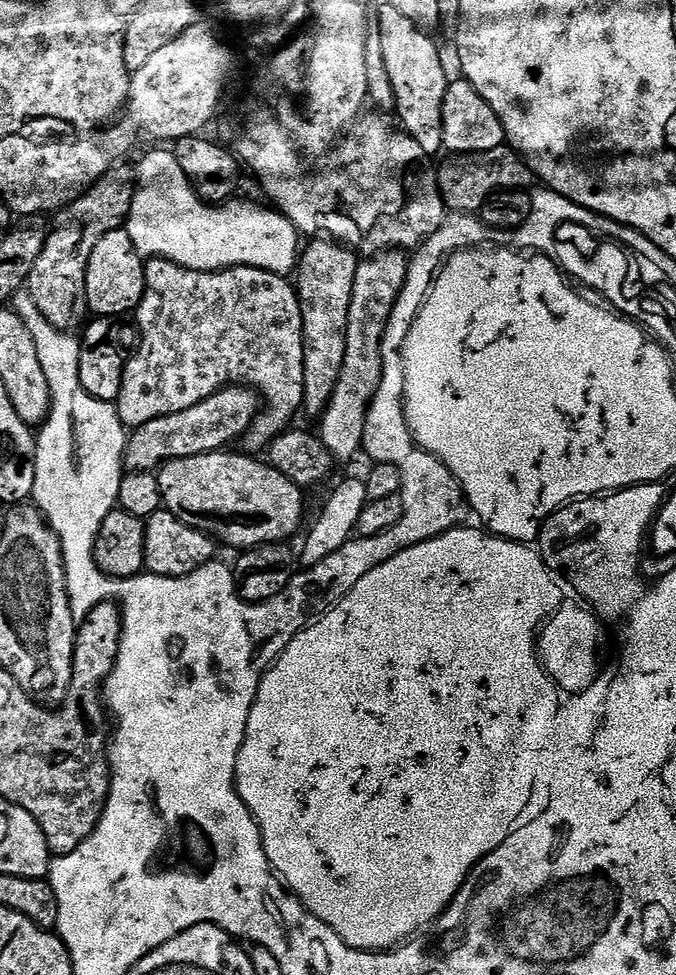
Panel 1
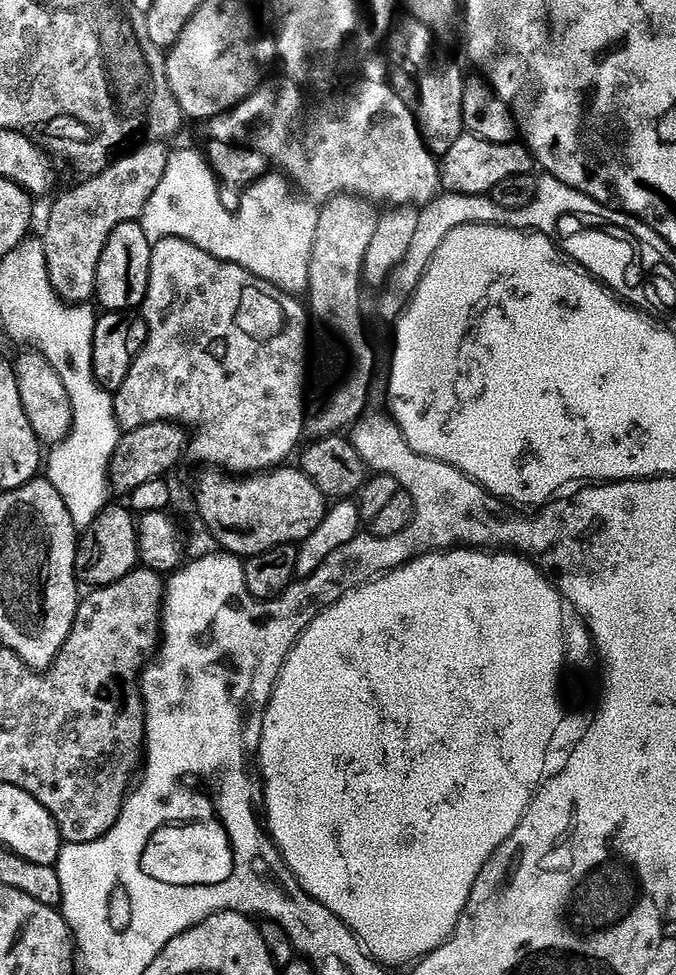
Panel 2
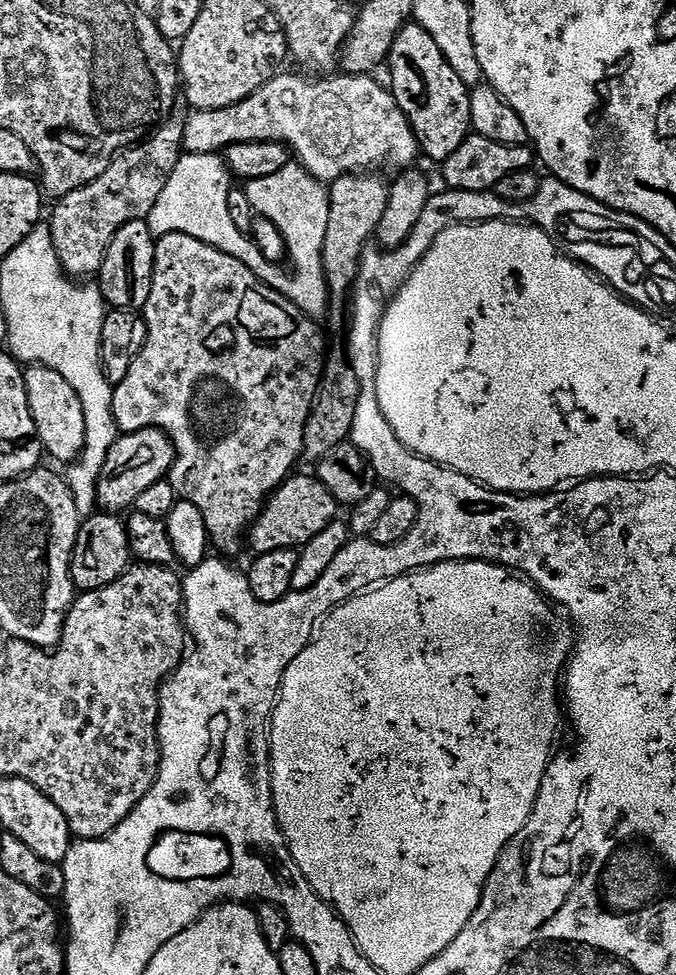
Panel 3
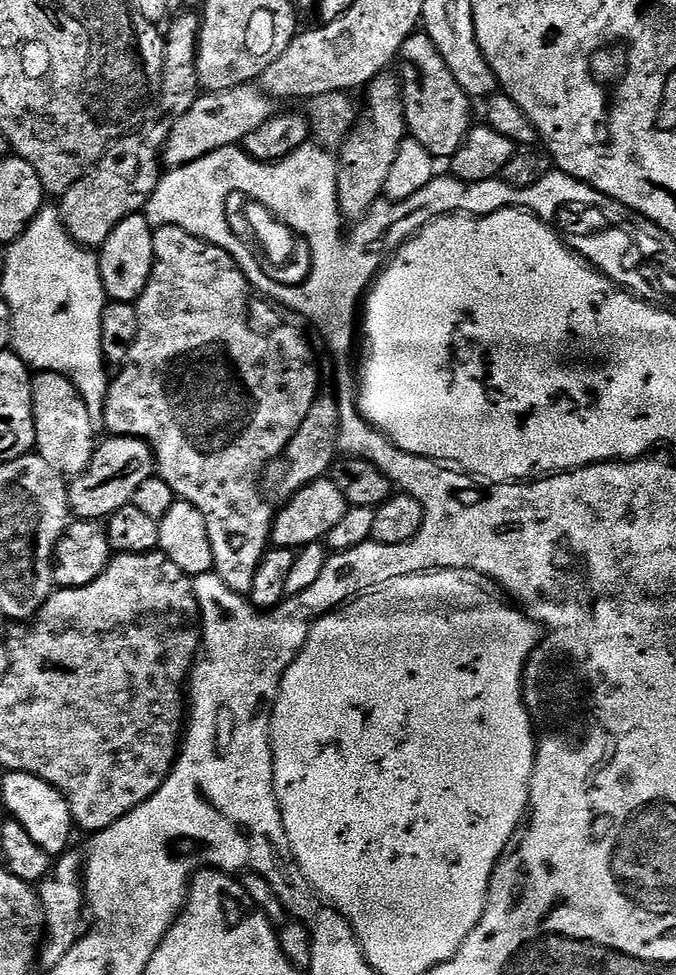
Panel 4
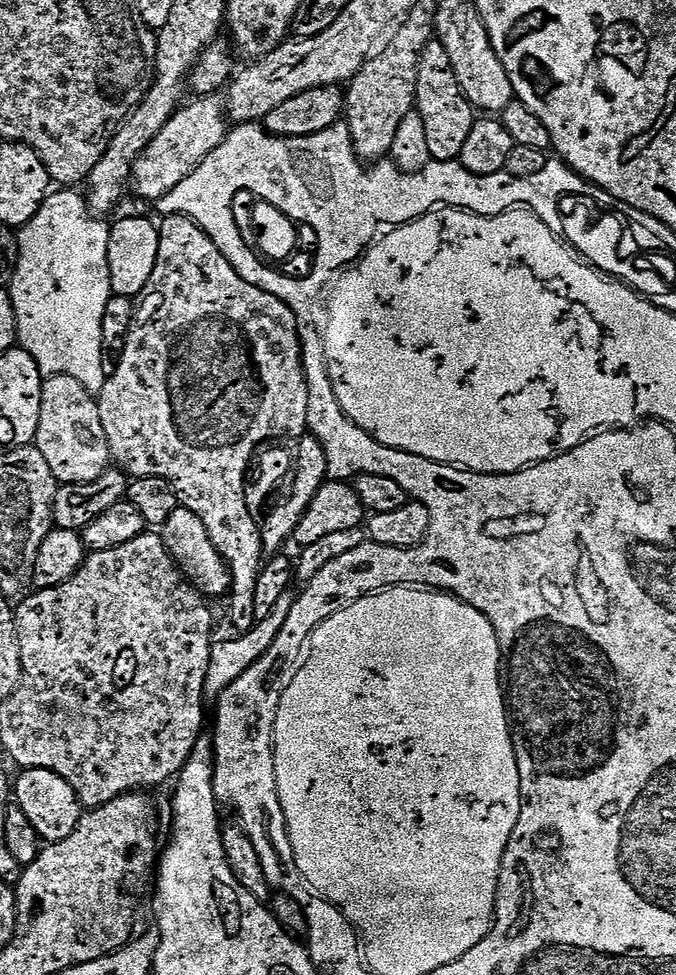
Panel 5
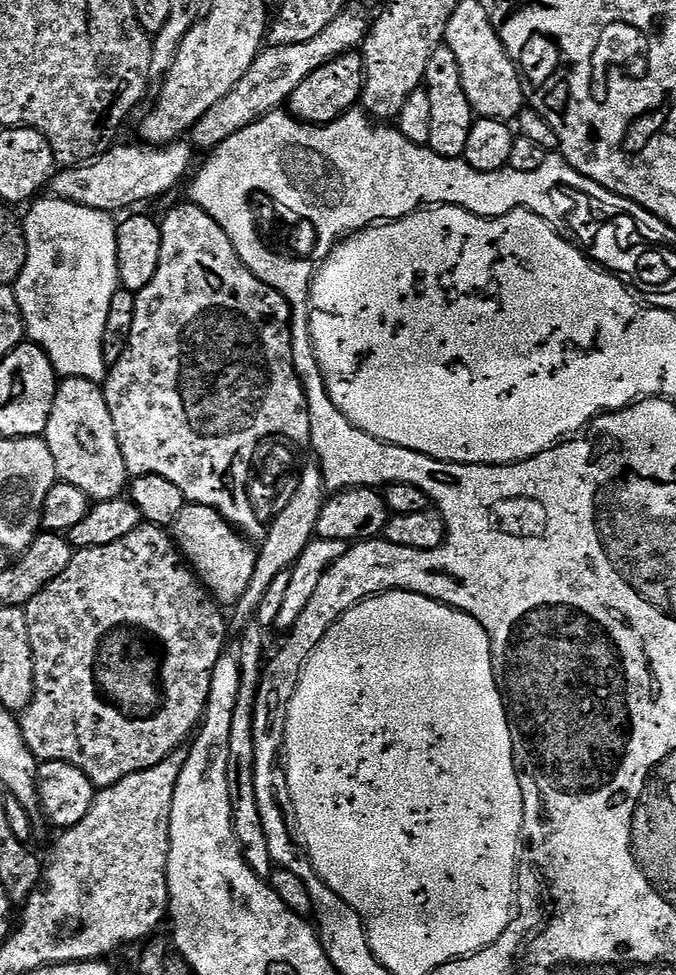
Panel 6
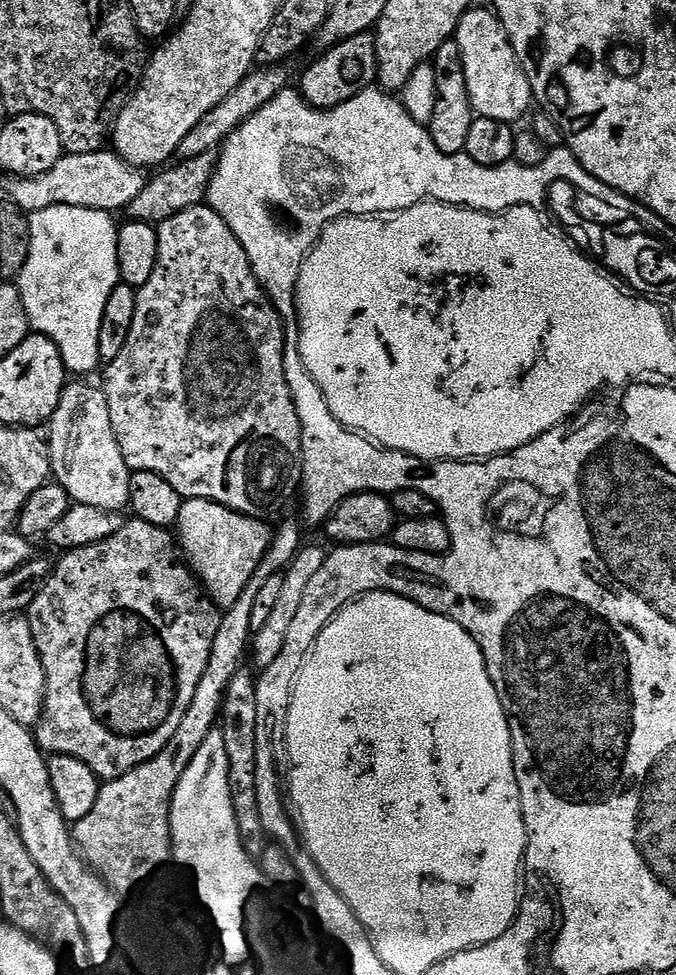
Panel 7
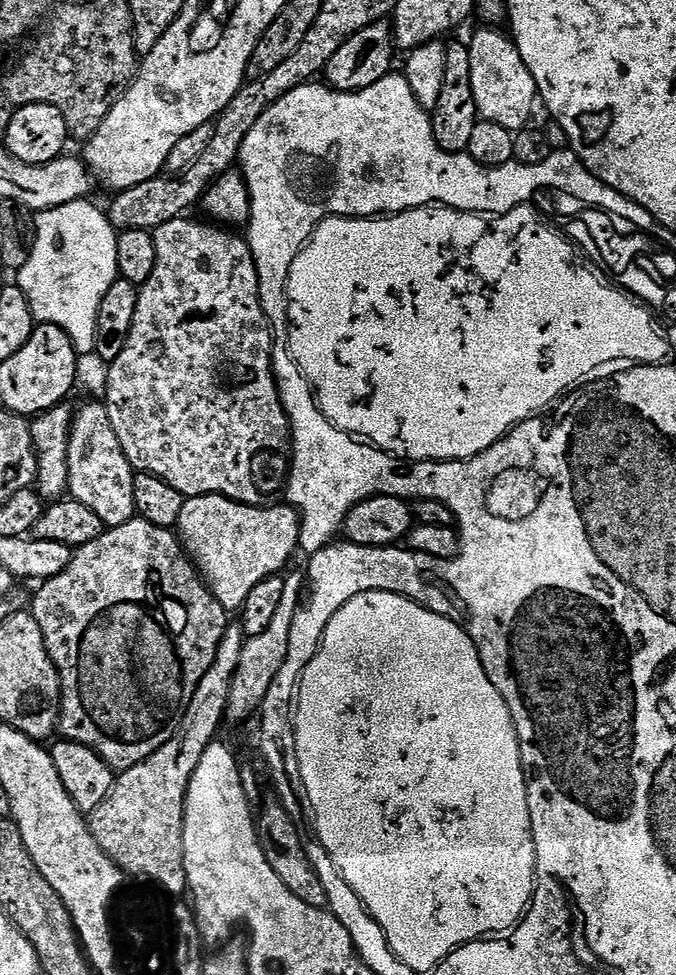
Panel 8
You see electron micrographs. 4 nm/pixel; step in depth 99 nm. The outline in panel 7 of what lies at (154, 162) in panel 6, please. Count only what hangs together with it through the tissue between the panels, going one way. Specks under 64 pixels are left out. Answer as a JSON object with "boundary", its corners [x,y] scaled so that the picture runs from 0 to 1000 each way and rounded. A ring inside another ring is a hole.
{"boundary":[[[149,154],[133,158],[102,156],[90,160],[68,178],[55,181],[25,181],[12,183],[6,193],[10,204],[19,205],[34,217],[49,218],[68,215],[74,211],[121,211],[145,215],[151,219],[188,214],[204,199],[210,199],[216,181],[197,168],[188,168],[182,162],[166,154]]]}

